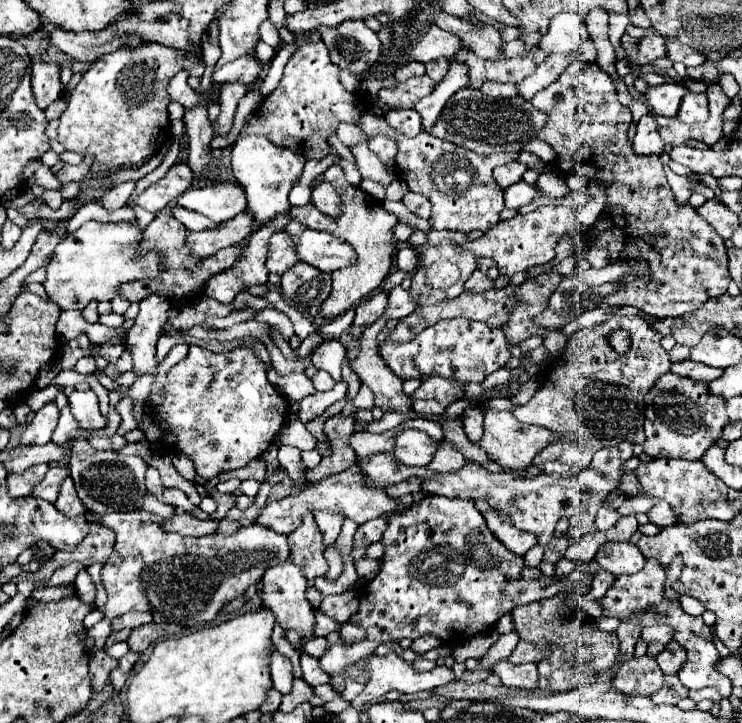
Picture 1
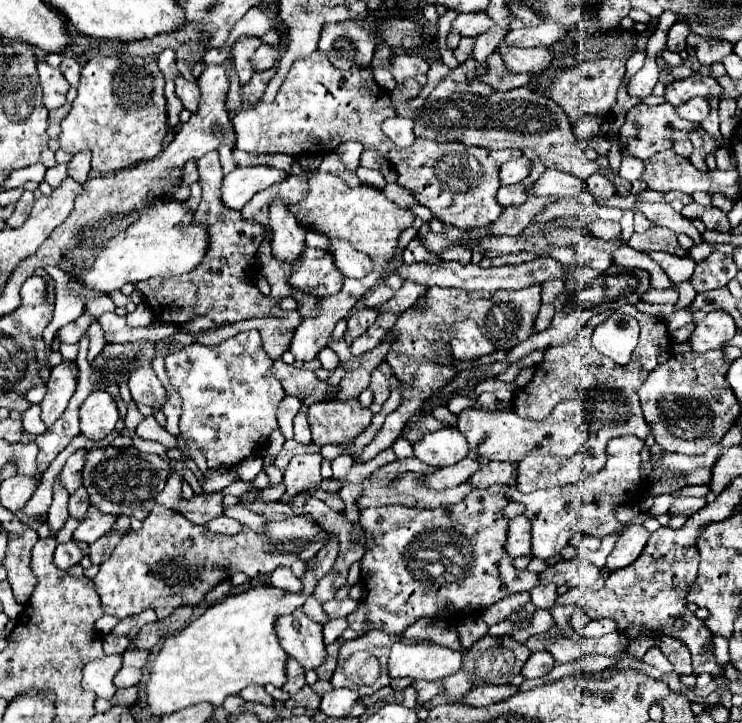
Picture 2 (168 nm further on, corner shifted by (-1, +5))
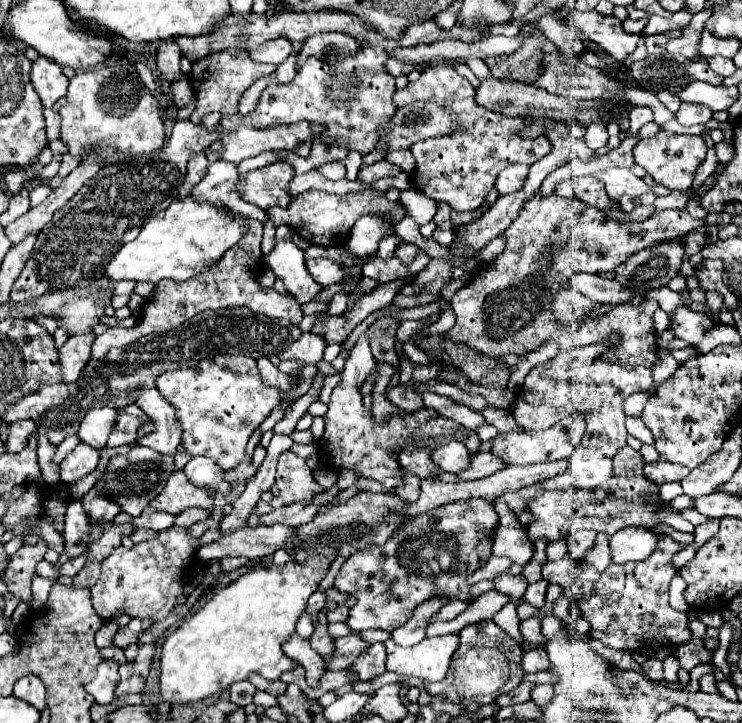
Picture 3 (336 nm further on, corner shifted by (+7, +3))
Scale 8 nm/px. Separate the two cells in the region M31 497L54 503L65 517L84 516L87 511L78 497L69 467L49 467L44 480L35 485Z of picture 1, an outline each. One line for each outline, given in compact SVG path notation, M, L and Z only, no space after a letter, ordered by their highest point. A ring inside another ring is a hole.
M49 467L44 480L35 485L31 497L55 503L60 495L64 480L70 476L69 467Z
M71 477L64 480L60 495L57 501L55 501L54 506L62 512L65 517L75 518L79 515L85 515L87 509L81 499L79 499L74 481Z

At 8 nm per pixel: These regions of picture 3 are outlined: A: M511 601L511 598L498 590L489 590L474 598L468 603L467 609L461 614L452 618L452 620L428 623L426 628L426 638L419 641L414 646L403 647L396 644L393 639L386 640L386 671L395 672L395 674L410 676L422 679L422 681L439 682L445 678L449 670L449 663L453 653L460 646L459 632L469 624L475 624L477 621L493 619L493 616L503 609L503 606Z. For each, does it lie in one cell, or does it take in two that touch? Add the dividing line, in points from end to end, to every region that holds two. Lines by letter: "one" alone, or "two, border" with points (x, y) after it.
A: two, border (458, 635), (456, 633), (444, 633), (426, 637)

